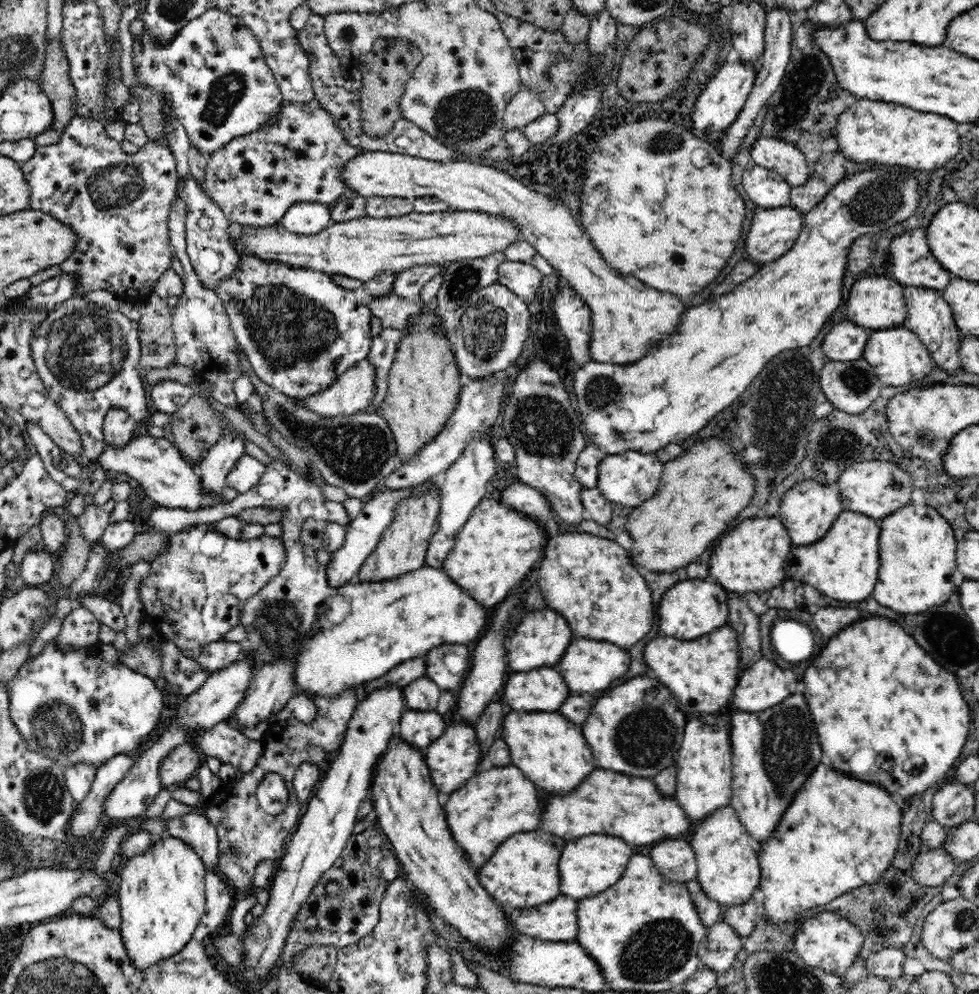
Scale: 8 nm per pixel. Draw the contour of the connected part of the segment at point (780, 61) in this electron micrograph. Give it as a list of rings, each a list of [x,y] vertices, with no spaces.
[[[785,6],[784,8],[772,8],[770,12],[766,12],[764,52],[757,63],[758,70],[754,86],[748,98],[746,98],[746,102],[744,102],[744,108],[740,110],[738,116],[736,116],[736,120],[732,122],[732,126],[723,133],[723,137],[720,139],[722,155],[730,162],[734,153],[740,148],[740,142],[742,142],[742,138],[746,136],[748,129],[752,126],[754,118],[760,112],[760,108],[776,92],[776,88],[780,86],[780,82],[782,82],[782,78],[786,74],[786,66],[788,66],[790,56],[790,43],[792,40],[791,33],[792,27],[789,10],[786,10]]]

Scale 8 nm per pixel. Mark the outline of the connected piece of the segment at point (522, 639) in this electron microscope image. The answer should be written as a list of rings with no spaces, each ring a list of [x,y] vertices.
[[[540,610],[530,614],[526,618],[520,618],[520,626],[516,628],[516,634],[508,640],[508,662],[510,668],[518,672],[528,672],[532,668],[542,668],[542,666],[556,666],[560,662],[560,656],[564,656],[564,648],[568,648],[568,640],[572,640],[572,630],[568,628],[568,622],[564,616],[552,610]]]

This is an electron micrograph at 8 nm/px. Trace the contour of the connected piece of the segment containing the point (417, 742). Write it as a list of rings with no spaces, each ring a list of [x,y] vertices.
[[[408,709],[400,716],[396,731],[416,748],[426,748],[446,730],[442,713],[431,709]]]

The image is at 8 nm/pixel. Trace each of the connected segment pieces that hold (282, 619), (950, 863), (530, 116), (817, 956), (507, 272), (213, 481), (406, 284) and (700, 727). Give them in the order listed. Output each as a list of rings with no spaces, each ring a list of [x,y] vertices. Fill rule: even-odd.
[[[283,456],[282,459],[272,459],[266,465],[266,472],[260,478],[255,488],[238,494],[232,501],[222,502],[212,508],[186,511],[179,508],[166,508],[157,505],[149,517],[149,524],[154,531],[162,535],[180,533],[192,525],[199,523],[218,523],[228,516],[237,517],[242,510],[248,508],[273,508],[284,511],[282,522],[282,539],[286,543],[286,562],[280,572],[273,576],[264,588],[259,589],[244,602],[237,616],[237,624],[244,626],[245,640],[241,641],[241,654],[246,656],[257,667],[272,664],[275,660],[293,660],[293,694],[304,693],[308,698],[335,698],[344,690],[356,687],[364,682],[384,676],[390,669],[406,660],[426,657],[428,651],[440,644],[460,644],[470,647],[484,632],[484,624],[488,620],[488,612],[476,604],[476,599],[464,596],[456,584],[452,584],[449,576],[437,568],[424,566],[412,572],[406,572],[399,577],[382,581],[360,581],[355,585],[330,585],[324,565],[316,559],[316,549],[300,541],[300,531],[303,523],[312,517],[314,506],[324,506],[324,498],[316,500],[316,494],[322,494],[321,484],[316,481],[302,479],[298,472],[290,467]]]
[[[944,847],[923,850],[914,860],[912,877],[922,886],[942,887],[955,873],[958,862]]]
[[[523,84],[519,94],[513,96],[507,104],[504,120],[501,121],[501,130],[508,132],[526,126],[544,114],[545,108],[542,106],[540,98],[537,98],[537,94],[528,90],[528,87]]]
[[[822,911],[812,918],[807,916],[800,924],[802,925],[794,938],[794,948],[798,950],[799,957],[810,966],[816,966],[836,976],[844,976],[865,944],[862,931],[838,913],[828,911]]]
[[[506,260],[498,268],[498,282],[507,286],[516,296],[520,296],[527,304],[534,299],[534,294],[542,282],[542,273],[528,262],[512,262]]]
[[[241,433],[235,436],[224,434],[204,455],[196,469],[208,489],[220,493],[221,489],[227,486],[226,478],[229,470],[246,454],[246,438]]]
[[[416,266],[398,273],[394,282],[396,294],[409,300],[417,300],[422,287],[433,277],[440,274],[444,266]]]
[[[718,716],[691,720],[685,726],[682,748],[678,752],[678,786],[676,798],[690,822],[697,823],[719,808],[731,804],[732,798],[732,747],[729,742],[729,723]]]

